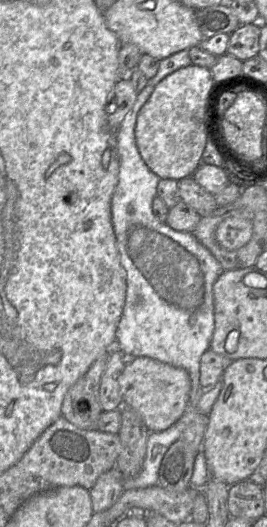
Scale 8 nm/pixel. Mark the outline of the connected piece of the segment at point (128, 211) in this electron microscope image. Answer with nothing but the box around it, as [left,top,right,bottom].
[111,49,225,490]

